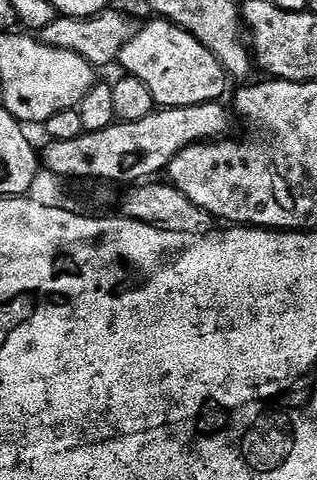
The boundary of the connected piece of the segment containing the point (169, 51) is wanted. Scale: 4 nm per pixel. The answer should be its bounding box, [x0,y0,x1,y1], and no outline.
[118,19,229,108]

